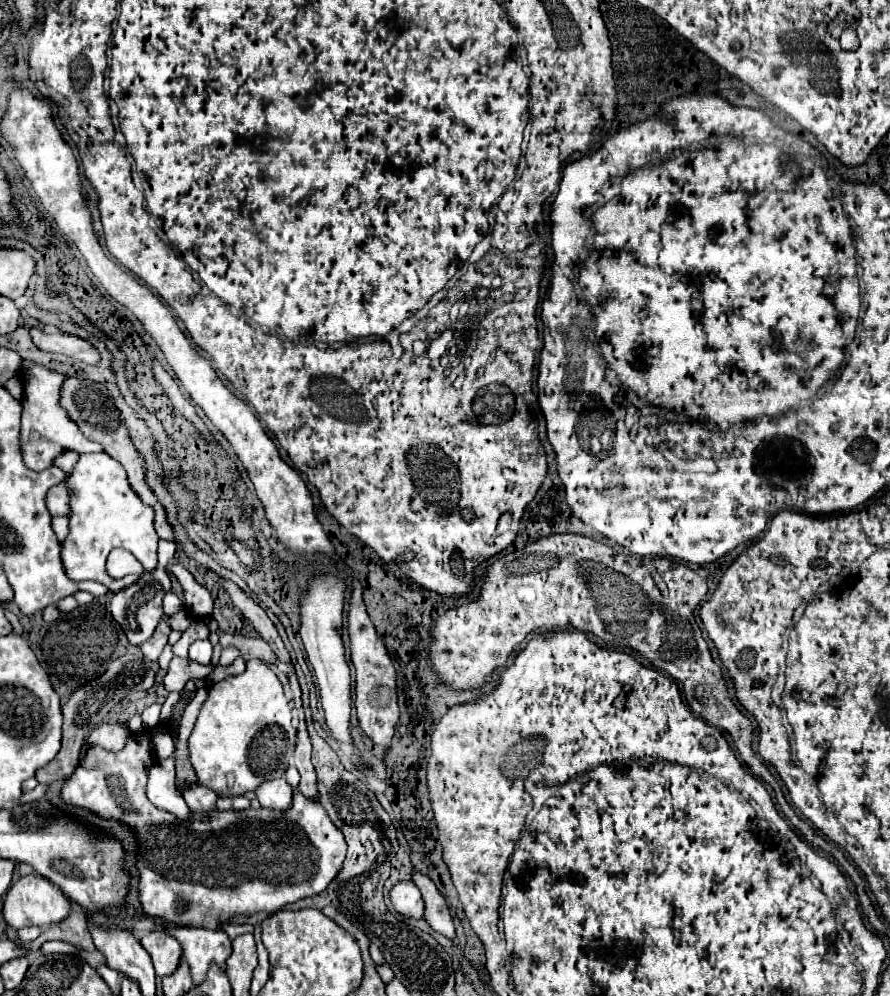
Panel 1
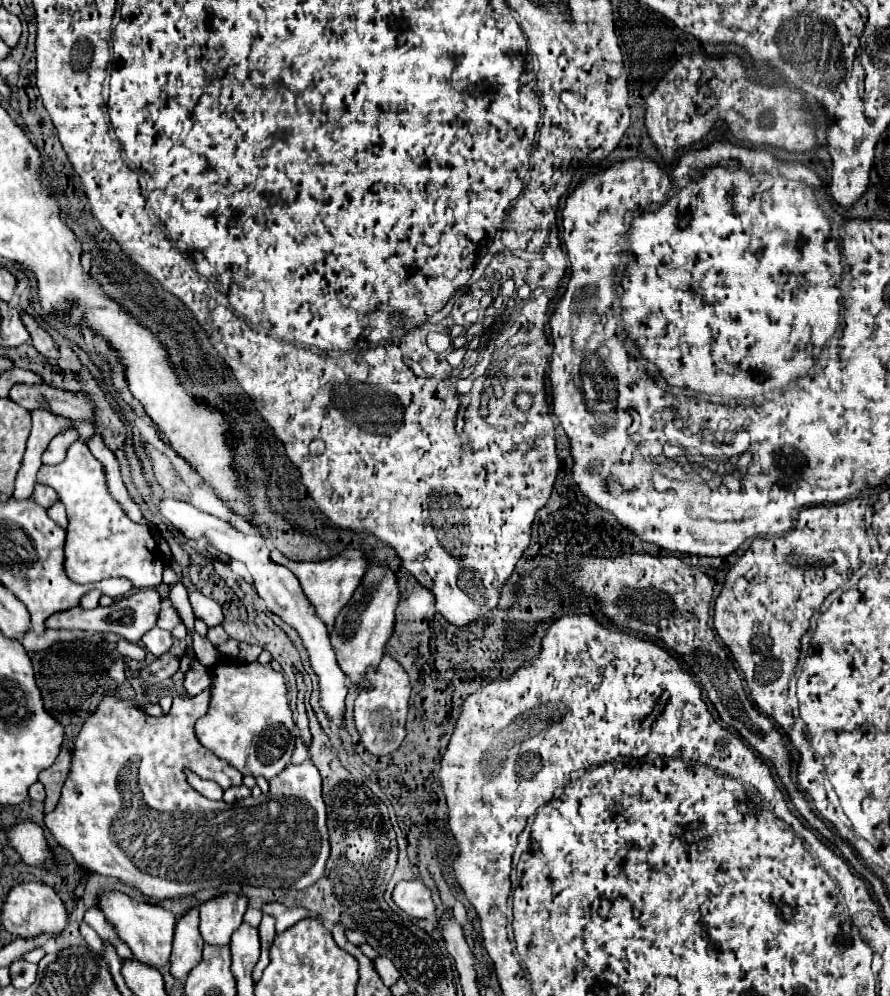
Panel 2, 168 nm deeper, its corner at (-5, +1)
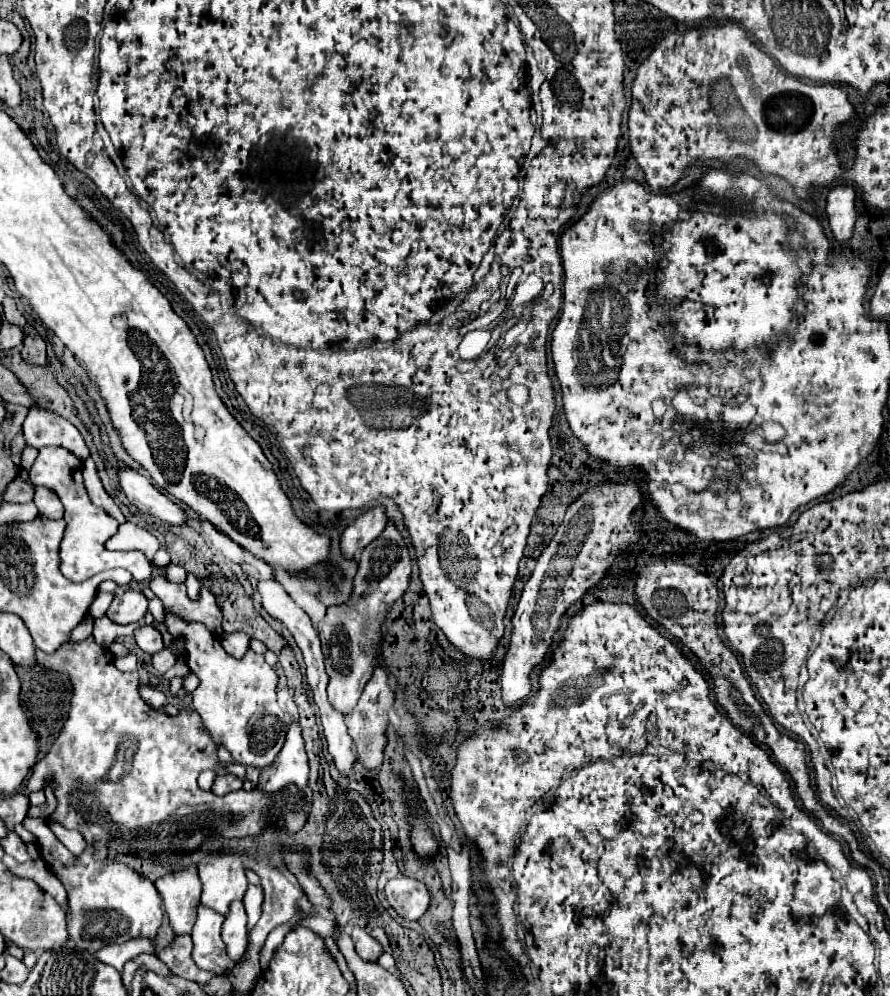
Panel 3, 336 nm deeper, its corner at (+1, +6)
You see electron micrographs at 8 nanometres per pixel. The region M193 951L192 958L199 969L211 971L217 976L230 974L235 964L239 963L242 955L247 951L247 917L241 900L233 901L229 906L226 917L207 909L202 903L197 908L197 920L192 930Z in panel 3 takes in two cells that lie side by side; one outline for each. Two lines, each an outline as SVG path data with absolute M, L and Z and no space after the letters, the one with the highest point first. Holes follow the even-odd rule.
M241 900L230 904L229 913L226 914L222 925L221 935L230 958L239 963L242 955L247 951L247 917Z
M202 903L197 908L197 920L192 930L192 958L199 969L211 971L217 976L227 976L234 968L235 960L227 953L222 941L221 929L225 917L207 909Z

